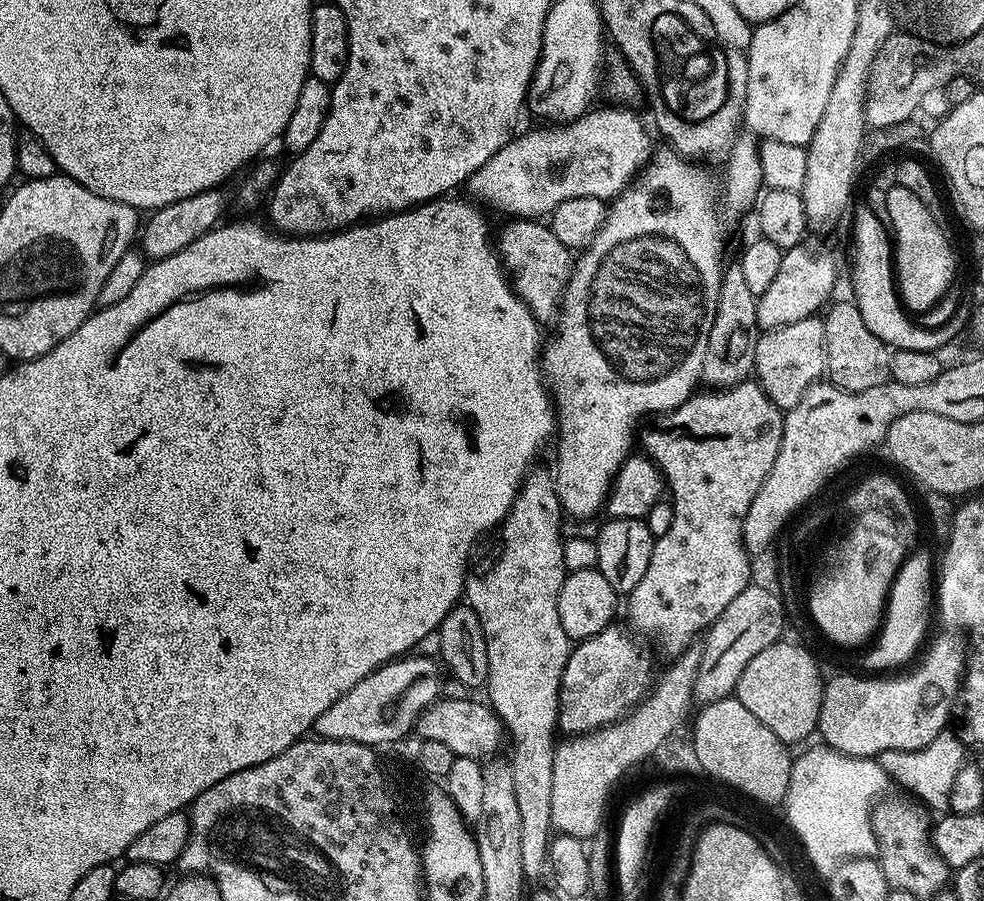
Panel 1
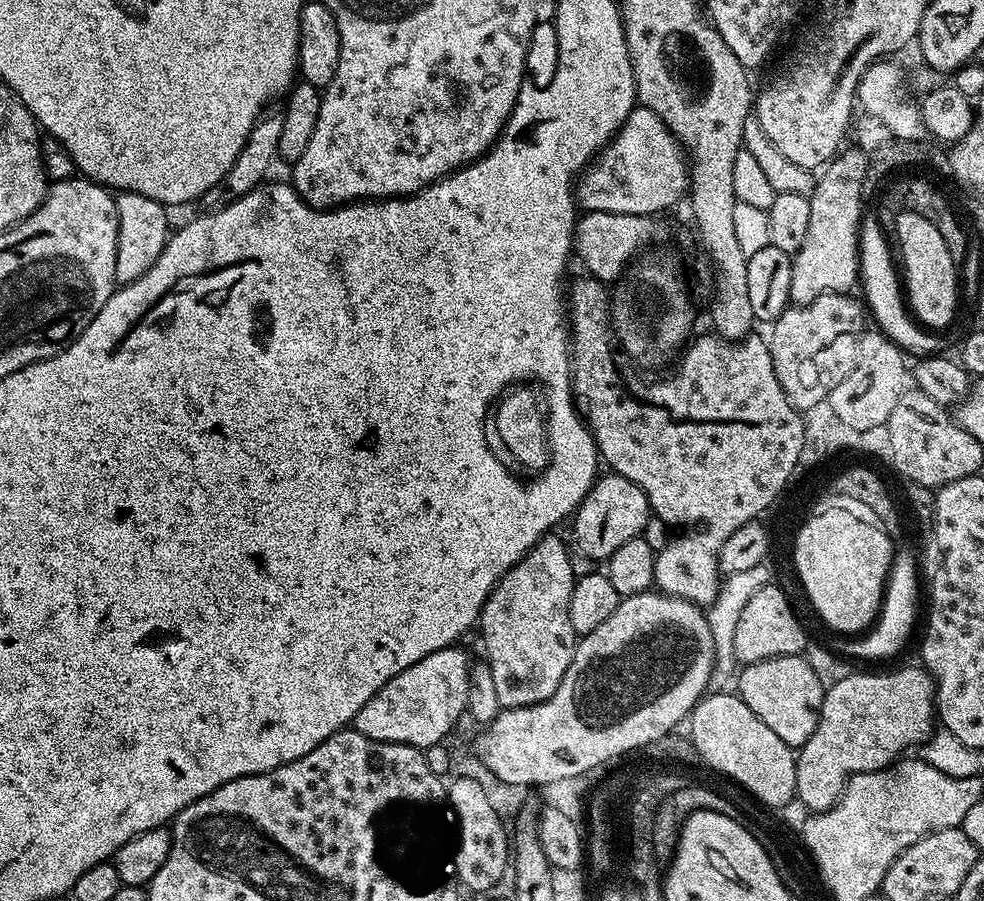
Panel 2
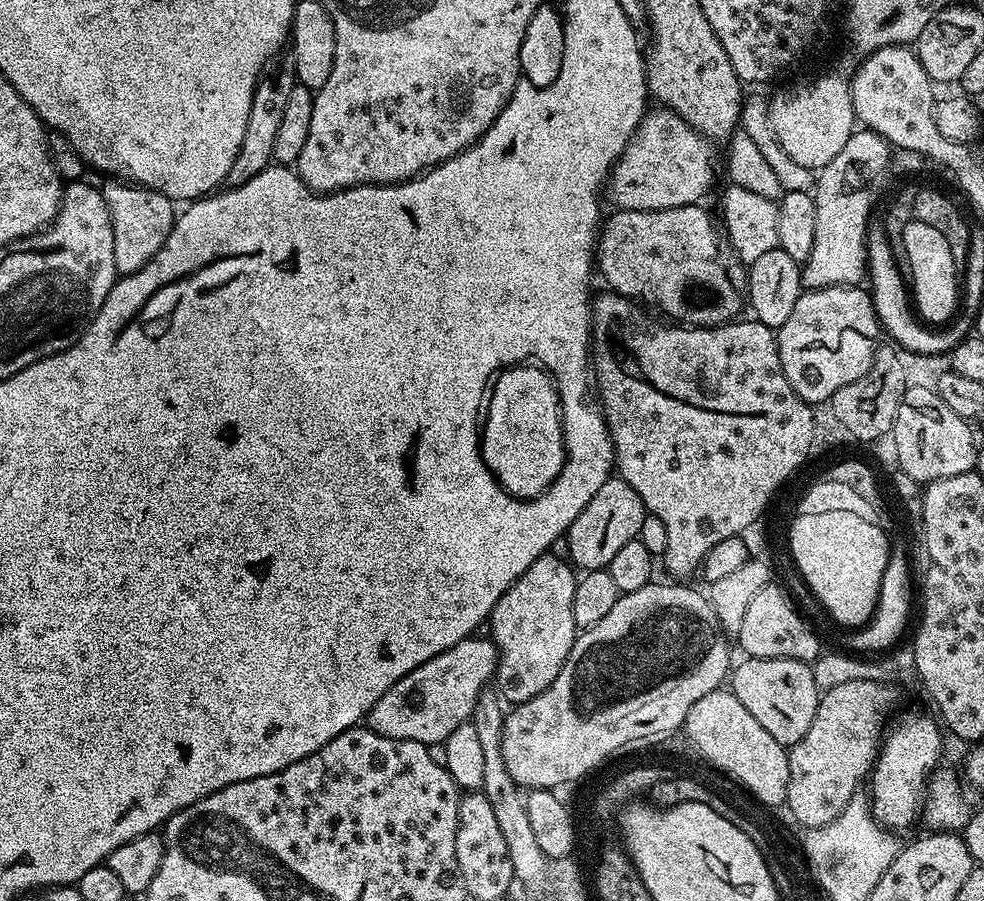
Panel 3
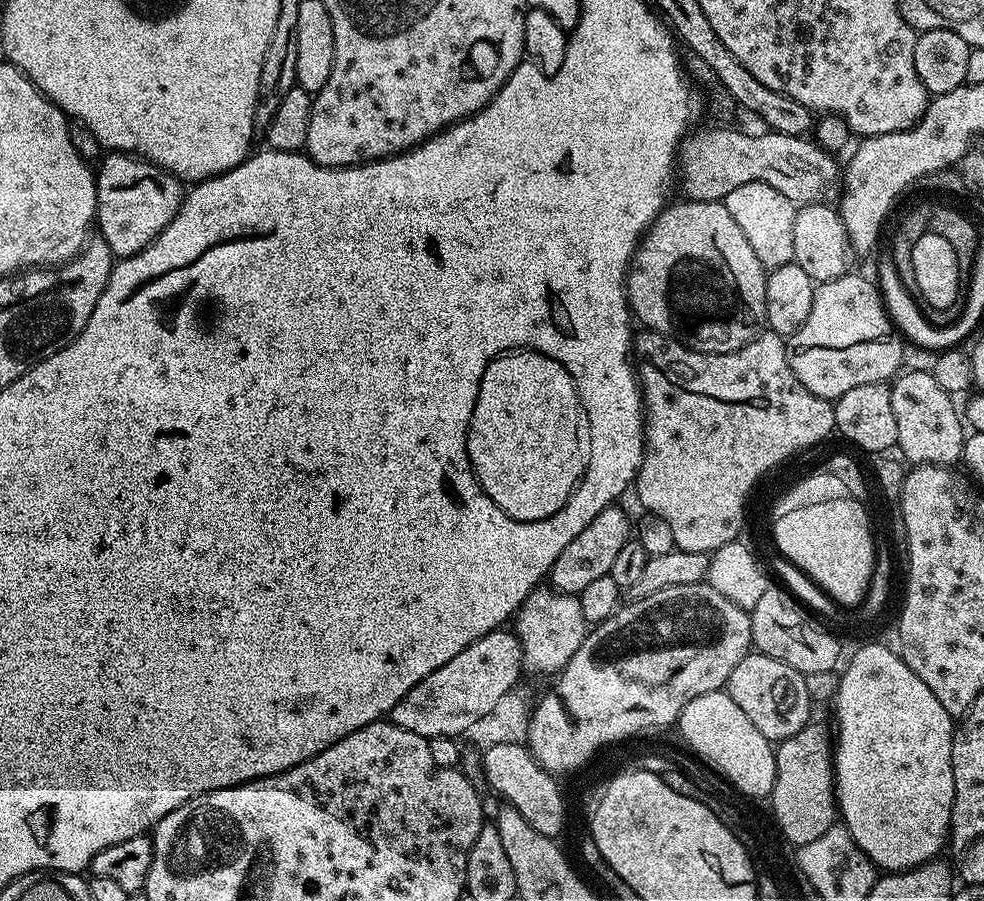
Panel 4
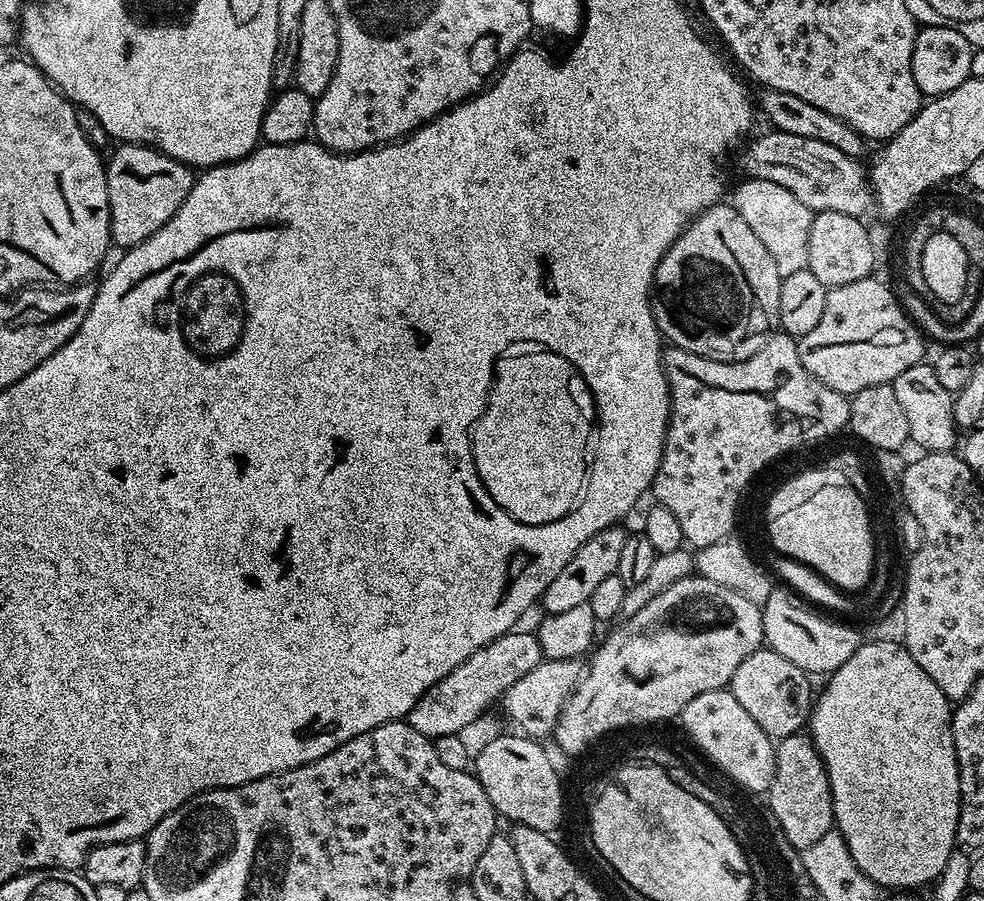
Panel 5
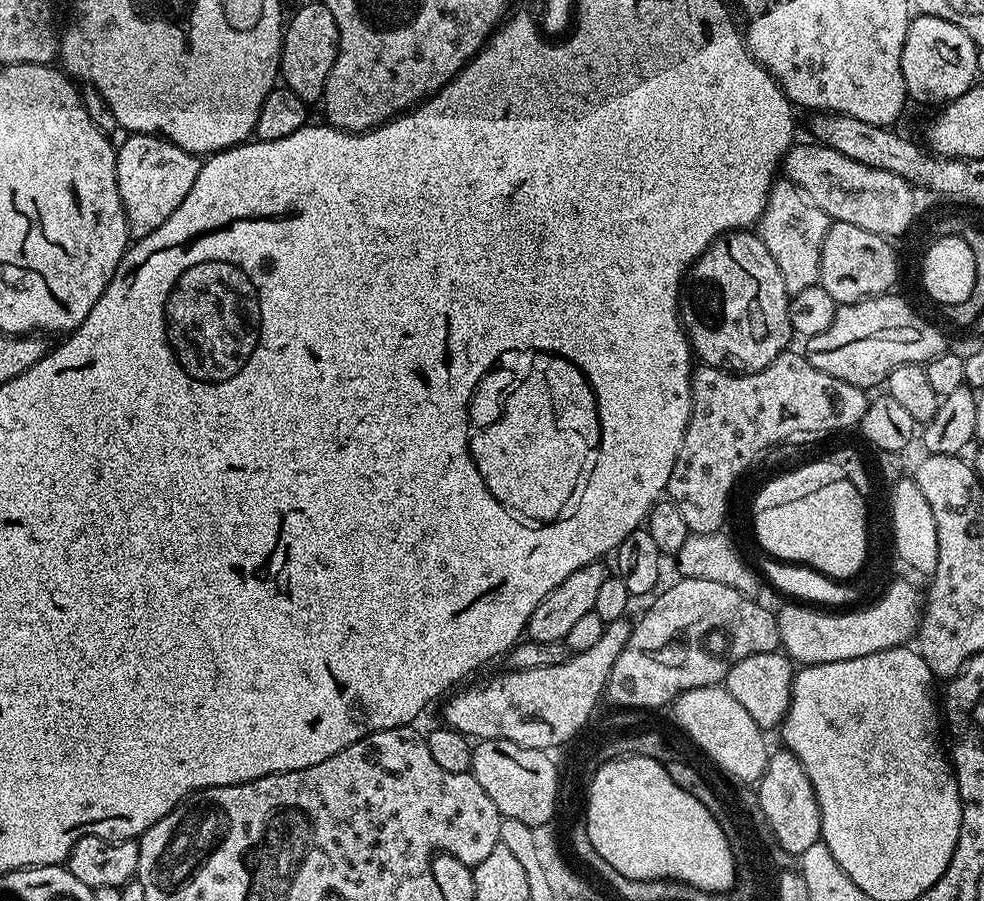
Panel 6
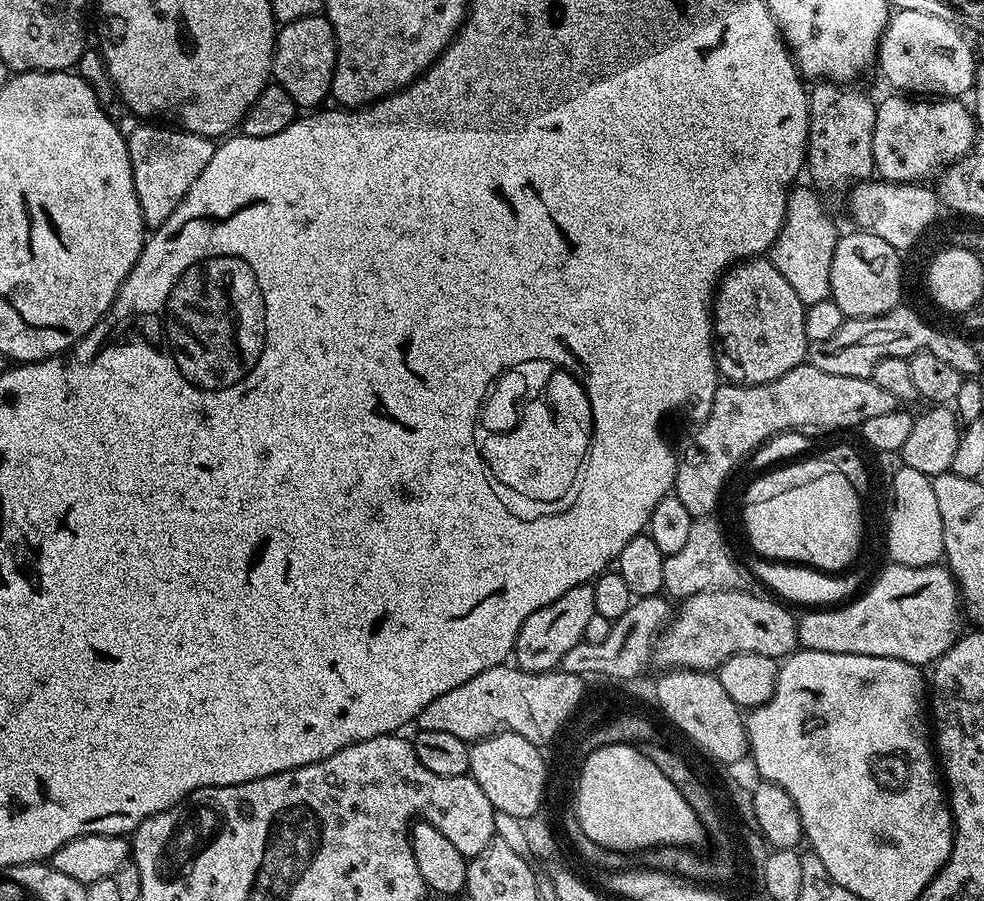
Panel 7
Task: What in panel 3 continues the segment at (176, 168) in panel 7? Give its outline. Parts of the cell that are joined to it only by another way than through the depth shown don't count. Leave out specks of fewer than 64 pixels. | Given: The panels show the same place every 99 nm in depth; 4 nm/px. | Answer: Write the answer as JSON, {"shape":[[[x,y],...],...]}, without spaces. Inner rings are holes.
{"shape":[[[112,178],[108,185],[103,185],[104,201],[110,210],[112,229],[114,230],[114,262],[117,273],[127,274],[145,268],[158,254],[158,250],[168,241],[172,225],[178,215],[174,201],[157,188],[147,188],[144,184],[125,182]]]}

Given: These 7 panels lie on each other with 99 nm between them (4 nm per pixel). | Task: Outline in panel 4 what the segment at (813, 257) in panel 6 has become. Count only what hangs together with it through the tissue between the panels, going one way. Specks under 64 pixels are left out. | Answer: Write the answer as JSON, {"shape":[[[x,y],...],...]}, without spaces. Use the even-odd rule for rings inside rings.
{"shape":[[[762,180],[746,182],[746,186],[738,186],[738,190],[730,190],[722,199],[726,210],[730,210],[734,222],[738,222],[742,234],[746,234],[746,242],[758,254],[760,263],[771,270],[782,264],[793,263],[794,254],[794,218],[797,205],[788,197],[783,187],[775,188]]]}

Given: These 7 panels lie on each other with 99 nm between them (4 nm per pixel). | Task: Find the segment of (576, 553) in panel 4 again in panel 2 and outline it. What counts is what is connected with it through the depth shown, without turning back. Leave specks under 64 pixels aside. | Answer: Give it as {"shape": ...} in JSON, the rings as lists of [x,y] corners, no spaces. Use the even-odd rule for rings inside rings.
{"shape":[[[619,474],[601,475],[589,488],[584,500],[574,513],[576,520],[576,540],[580,548],[592,560],[607,561],[609,556],[630,538],[643,533],[650,518],[648,495],[644,489],[630,478]]]}

